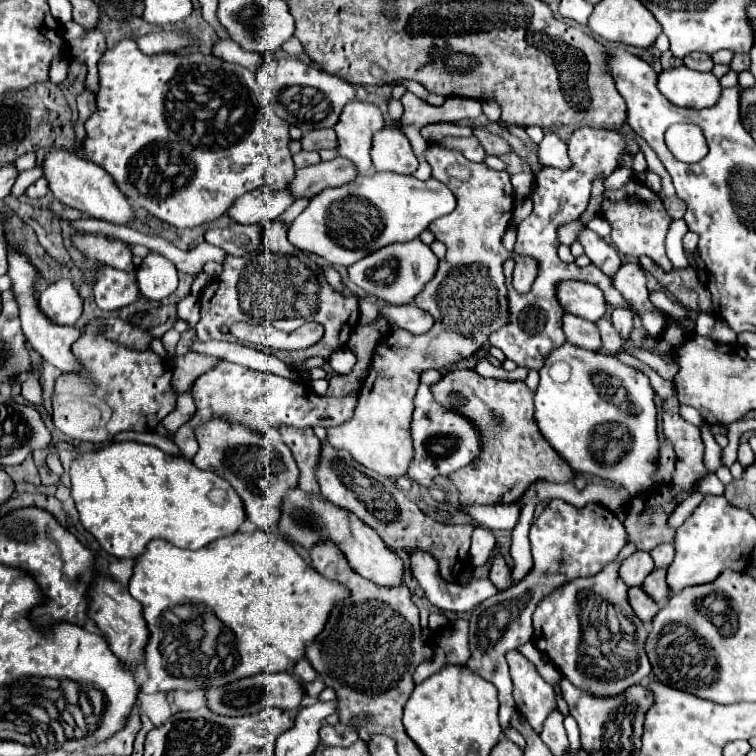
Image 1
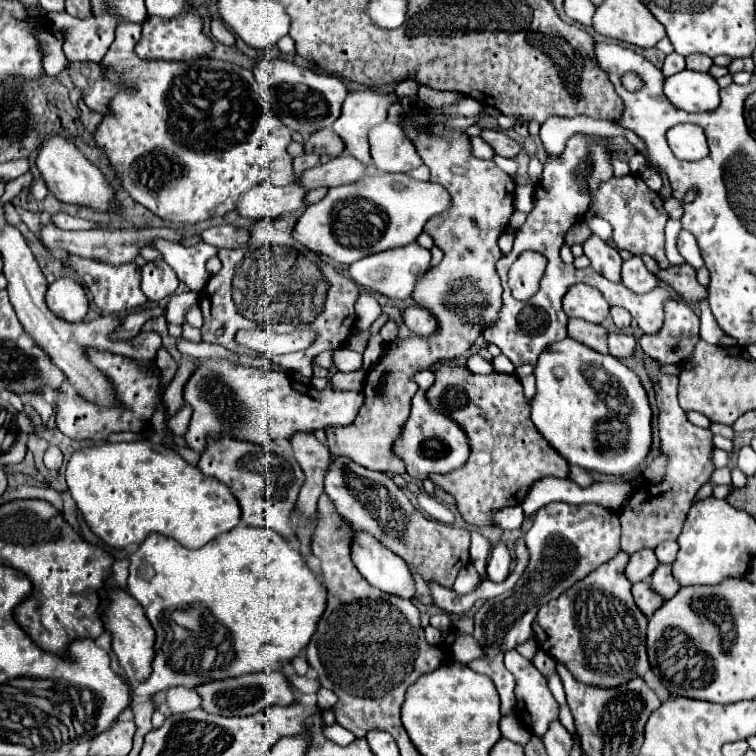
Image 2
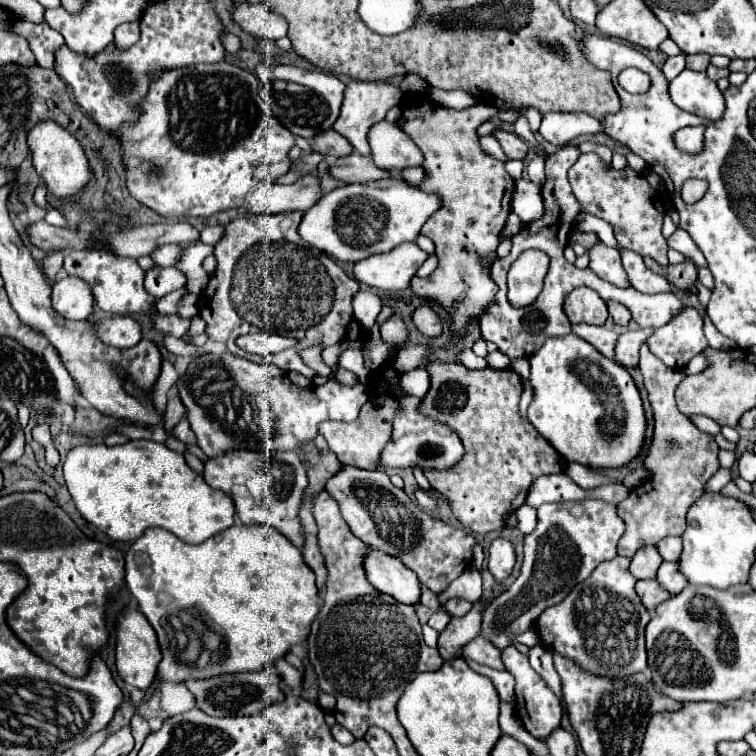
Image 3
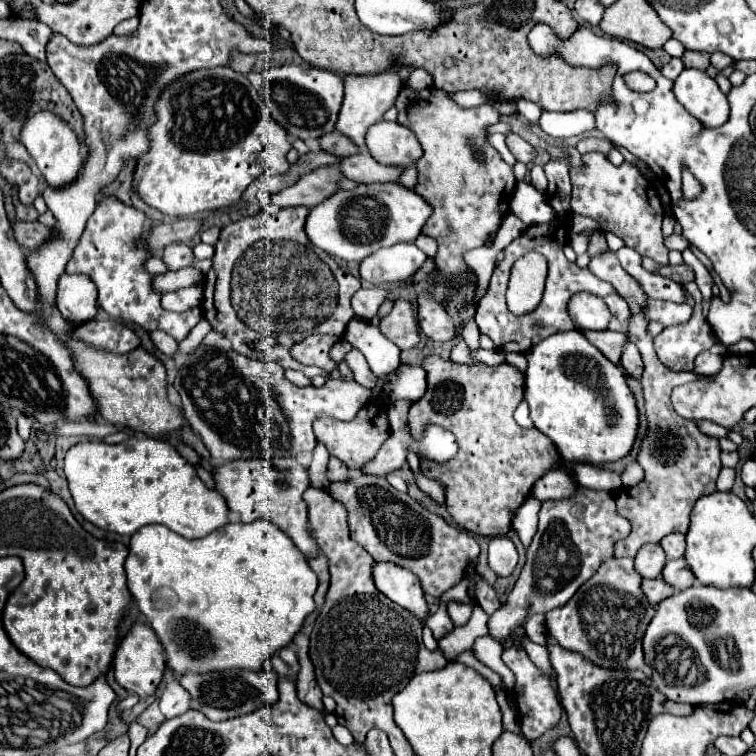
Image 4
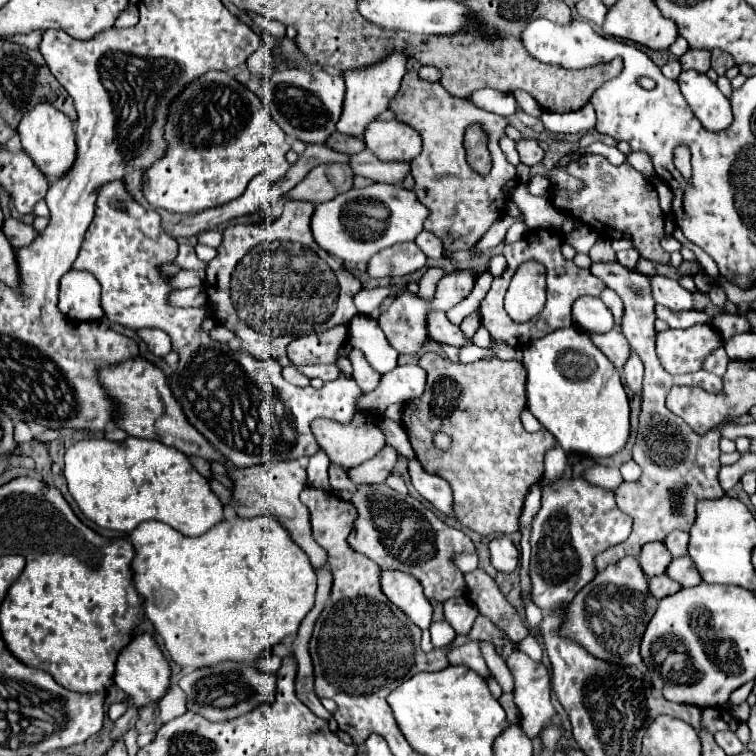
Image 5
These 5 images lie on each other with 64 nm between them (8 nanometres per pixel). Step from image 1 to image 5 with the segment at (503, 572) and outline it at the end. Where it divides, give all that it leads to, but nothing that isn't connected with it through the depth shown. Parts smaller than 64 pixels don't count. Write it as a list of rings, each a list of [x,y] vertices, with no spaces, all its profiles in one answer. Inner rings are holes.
[[[498,536],[490,540],[490,562],[498,572],[514,572],[518,566],[518,550],[508,536]]]

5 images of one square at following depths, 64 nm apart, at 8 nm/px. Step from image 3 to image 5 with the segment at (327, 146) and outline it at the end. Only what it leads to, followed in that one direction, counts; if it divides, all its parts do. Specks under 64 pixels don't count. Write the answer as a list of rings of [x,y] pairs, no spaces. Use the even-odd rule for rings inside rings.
[[[334,132],[334,134],[330,134],[330,138],[326,140],[326,146],[330,146],[332,150],[338,150],[338,152],[342,152],[342,154],[348,154],[348,156],[358,154],[358,152],[362,152],[362,150],[366,148],[362,140],[358,140],[358,138],[350,138],[350,136],[342,134],[342,132]]]

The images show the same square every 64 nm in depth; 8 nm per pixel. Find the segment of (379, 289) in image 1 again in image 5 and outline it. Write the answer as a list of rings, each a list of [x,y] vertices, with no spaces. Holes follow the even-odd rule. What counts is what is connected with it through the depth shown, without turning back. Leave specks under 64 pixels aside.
[[[414,242],[394,244],[392,248],[386,248],[378,254],[374,254],[368,262],[368,276],[380,278],[380,276],[406,276],[416,270],[420,270],[426,264],[426,254],[418,250]]]

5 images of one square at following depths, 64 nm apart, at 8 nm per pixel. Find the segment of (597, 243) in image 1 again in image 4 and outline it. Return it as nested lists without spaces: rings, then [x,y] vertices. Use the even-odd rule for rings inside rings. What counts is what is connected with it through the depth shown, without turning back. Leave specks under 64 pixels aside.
[[[606,250],[598,256],[594,256],[590,260],[588,268],[600,280],[610,282],[618,290],[618,294],[628,302],[628,306],[632,310],[628,334],[630,334],[630,338],[634,338],[634,342],[642,354],[642,362],[644,362],[642,388],[644,388],[644,398],[646,398],[648,436],[642,442],[642,450],[638,454],[638,464],[644,468],[646,476],[638,486],[622,488],[622,494],[618,494],[618,498],[616,498],[618,514],[630,520],[632,532],[628,534],[628,538],[624,538],[616,544],[614,556],[616,558],[622,558],[622,556],[634,558],[636,552],[648,542],[656,544],[672,532],[686,534],[688,524],[690,524],[688,516],[690,516],[694,502],[704,494],[716,492],[714,482],[716,482],[716,476],[722,468],[720,446],[718,446],[716,438],[706,436],[700,430],[696,430],[694,422],[678,416],[676,410],[672,408],[670,396],[672,396],[674,386],[686,384],[686,382],[696,380],[700,376],[696,376],[692,372],[672,372],[668,366],[664,366],[658,360],[654,346],[652,346],[652,336],[646,334],[648,324],[642,316],[644,304],[646,304],[646,294],[642,292],[638,282],[634,282],[634,278],[620,266],[616,252]]]

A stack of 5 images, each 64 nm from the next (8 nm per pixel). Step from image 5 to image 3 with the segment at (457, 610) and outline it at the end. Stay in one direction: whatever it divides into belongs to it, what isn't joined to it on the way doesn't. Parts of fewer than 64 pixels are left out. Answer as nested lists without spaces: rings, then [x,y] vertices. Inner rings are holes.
[[[450,598],[446,600],[444,604],[444,610],[450,614],[450,616],[464,616],[466,612],[470,612],[472,604],[466,602],[466,600],[456,600],[456,598]]]

